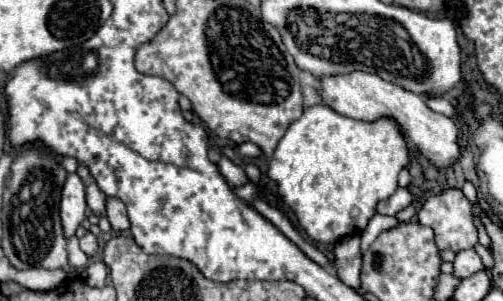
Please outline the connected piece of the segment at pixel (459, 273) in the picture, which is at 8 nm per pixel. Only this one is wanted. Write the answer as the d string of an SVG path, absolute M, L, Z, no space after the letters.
M471 248L471 250L461 250L461 252L457 254L453 266L455 266L455 276L457 276L457 278L469 278L471 274L485 270L479 254L477 254L473 248Z

